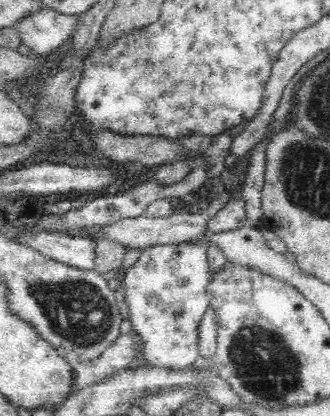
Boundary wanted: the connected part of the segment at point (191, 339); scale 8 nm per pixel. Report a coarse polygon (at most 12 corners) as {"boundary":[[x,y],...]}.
{"boundary":[[242,194],[194,241],[141,250],[123,280],[137,358],[192,368],[209,236],[249,225]]}

